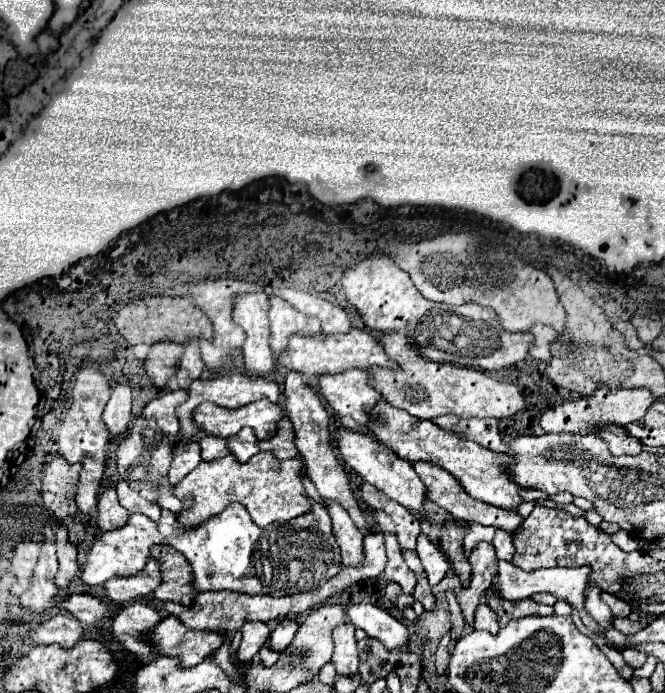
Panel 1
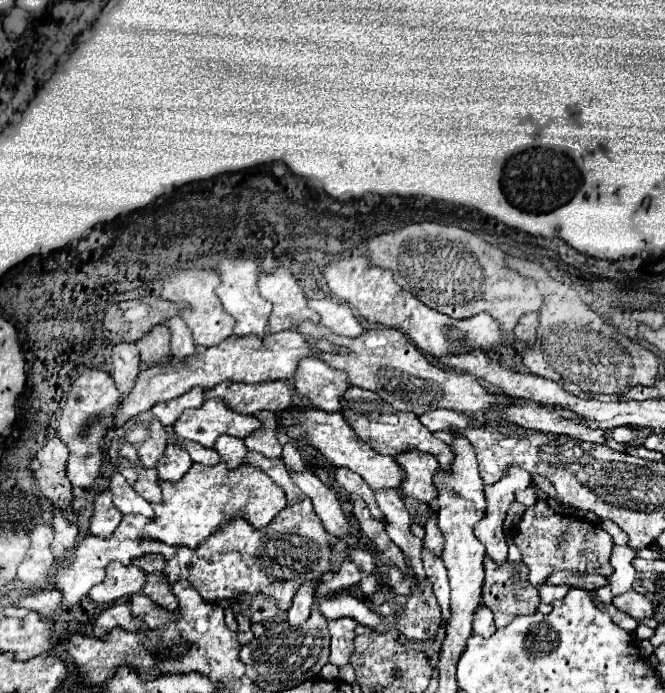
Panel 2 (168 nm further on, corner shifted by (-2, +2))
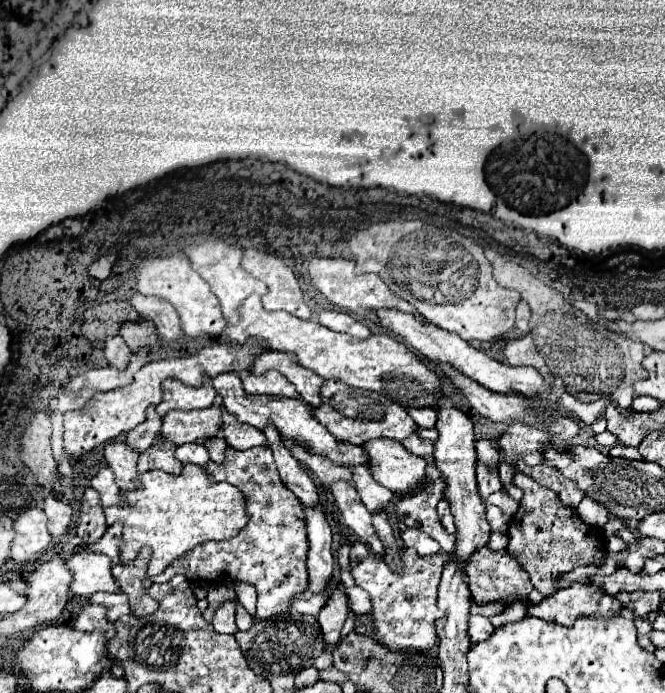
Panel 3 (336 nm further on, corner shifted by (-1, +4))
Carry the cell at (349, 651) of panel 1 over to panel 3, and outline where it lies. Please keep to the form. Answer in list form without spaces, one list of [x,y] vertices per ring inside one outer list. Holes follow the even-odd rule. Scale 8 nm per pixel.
[[[331,586],[331,604],[327,604],[327,608],[323,608],[323,612],[319,612],[317,620],[323,628],[323,638],[329,646],[335,646],[341,640],[341,628],[343,622],[349,614],[349,606],[347,606],[347,596],[345,592],[341,592],[341,588],[333,588]]]

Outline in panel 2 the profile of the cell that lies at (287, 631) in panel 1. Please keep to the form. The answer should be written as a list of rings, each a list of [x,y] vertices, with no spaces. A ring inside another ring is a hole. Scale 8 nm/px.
[[[316,580],[316,582],[304,582],[300,588],[298,588],[298,592],[296,592],[296,596],[294,596],[294,600],[292,600],[292,606],[290,606],[290,610],[286,612],[286,620],[290,622],[290,624],[302,624],[308,616],[310,616],[310,608],[312,608],[312,604],[314,604],[314,590],[316,590],[316,586],[320,584],[320,580]]]

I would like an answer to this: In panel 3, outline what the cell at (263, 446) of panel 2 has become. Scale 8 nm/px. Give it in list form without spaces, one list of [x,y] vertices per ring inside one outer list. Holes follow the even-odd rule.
[[[223,408],[223,432],[227,436],[227,444],[235,450],[247,450],[253,446],[267,446],[267,440],[261,430],[243,424],[237,420],[235,414]]]

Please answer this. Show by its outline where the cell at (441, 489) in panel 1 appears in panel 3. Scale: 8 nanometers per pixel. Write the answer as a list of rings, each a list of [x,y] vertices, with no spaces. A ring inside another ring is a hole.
[[[377,438],[363,446],[371,456],[371,474],[395,494],[411,494],[427,482],[427,460],[409,452],[401,442]]]

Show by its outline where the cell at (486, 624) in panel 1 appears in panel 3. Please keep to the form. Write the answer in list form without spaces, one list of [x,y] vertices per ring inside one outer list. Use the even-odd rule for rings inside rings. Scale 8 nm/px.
[[[475,614],[475,616],[469,618],[469,638],[471,638],[471,642],[487,640],[487,636],[491,636],[493,630],[495,628],[493,628],[493,624],[491,624],[491,620],[487,616]]]

